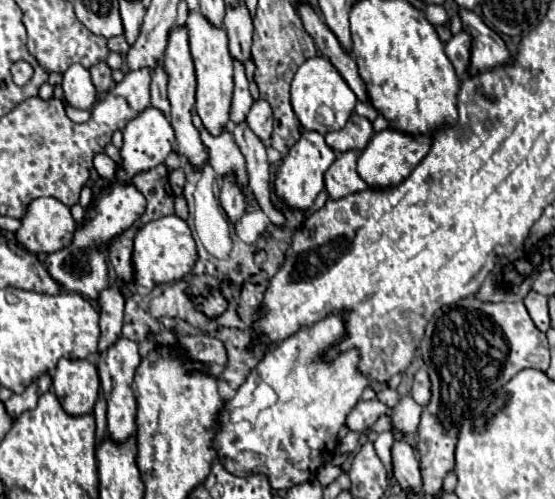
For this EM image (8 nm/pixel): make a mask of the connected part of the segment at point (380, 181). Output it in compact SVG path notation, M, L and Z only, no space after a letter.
M384 129L384 131L376 133L370 139L370 143L366 145L366 149L360 153L360 157L358 157L358 175L368 183L370 189L376 189L376 191L396 187L424 159L424 155L430 149L430 143L432 143L430 137L420 137L420 135L412 137L412 135L394 131L394 129Z

